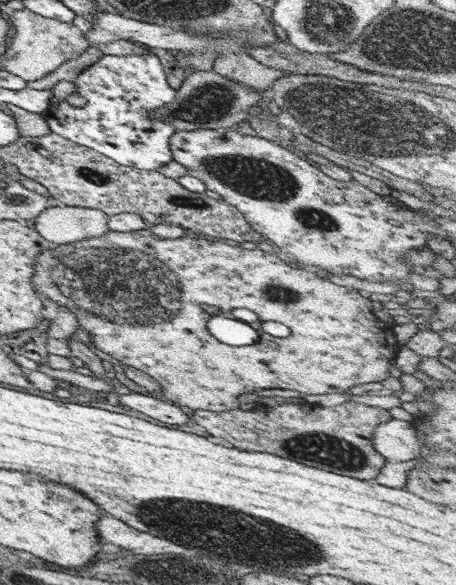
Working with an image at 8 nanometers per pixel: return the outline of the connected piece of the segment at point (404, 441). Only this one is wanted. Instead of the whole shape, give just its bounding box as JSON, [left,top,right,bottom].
[372,418,421,462]

